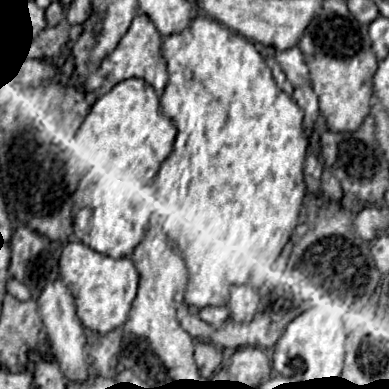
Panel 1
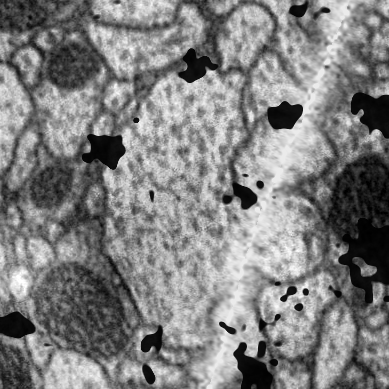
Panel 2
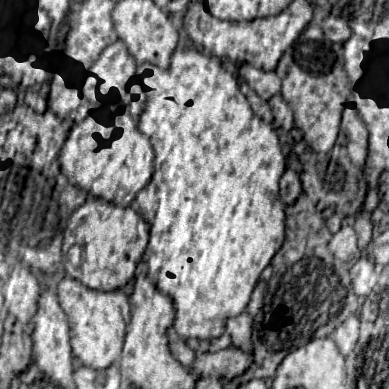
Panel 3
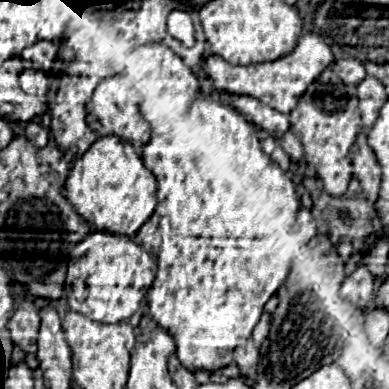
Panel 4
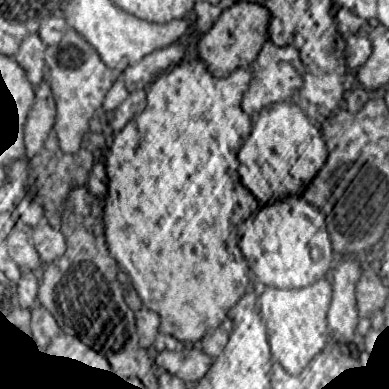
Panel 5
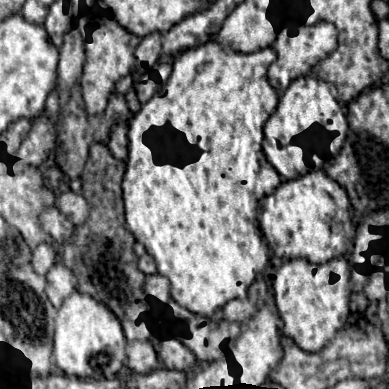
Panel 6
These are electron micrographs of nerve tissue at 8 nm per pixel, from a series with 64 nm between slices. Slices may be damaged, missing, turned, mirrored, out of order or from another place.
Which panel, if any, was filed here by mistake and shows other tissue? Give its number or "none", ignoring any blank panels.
none

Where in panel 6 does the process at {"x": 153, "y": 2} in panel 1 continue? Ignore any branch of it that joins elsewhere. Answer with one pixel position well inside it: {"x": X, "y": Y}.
{"x": 252, "y": 27}

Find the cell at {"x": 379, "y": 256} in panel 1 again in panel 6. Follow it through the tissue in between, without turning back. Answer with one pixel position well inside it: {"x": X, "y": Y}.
{"x": 43, "y": 259}

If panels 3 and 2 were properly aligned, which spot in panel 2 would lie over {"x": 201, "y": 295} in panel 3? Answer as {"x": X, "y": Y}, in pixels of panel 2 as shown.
{"x": 184, "y": 304}

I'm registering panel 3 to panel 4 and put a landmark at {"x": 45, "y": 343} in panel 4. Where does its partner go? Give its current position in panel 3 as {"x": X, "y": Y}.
{"x": 39, "y": 309}

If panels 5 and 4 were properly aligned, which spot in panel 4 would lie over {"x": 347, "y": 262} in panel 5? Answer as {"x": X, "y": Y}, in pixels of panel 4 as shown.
{"x": 46, "y": 296}

